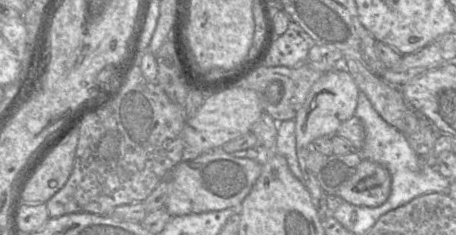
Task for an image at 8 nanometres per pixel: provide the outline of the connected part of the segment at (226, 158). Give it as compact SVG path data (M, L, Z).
M221 148L194 159L180 161L168 173L168 198L164 207L171 217L240 207L261 173L261 163L236 157Z

